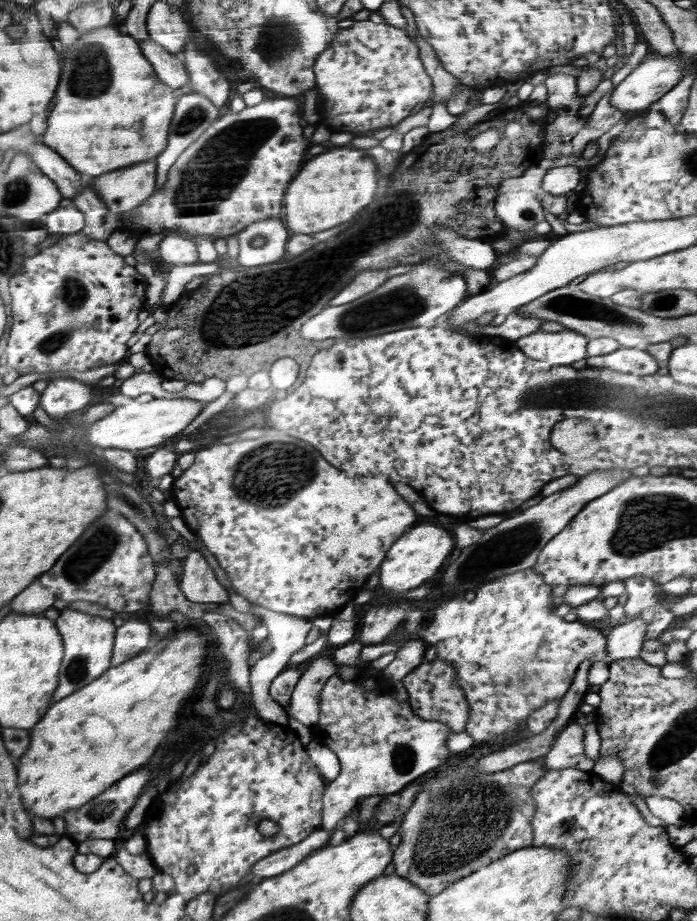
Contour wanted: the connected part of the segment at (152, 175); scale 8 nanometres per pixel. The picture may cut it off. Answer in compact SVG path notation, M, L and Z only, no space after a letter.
M147 160L142 166L93 177L91 187L112 212L120 215L133 210L156 191L156 171L156 160Z

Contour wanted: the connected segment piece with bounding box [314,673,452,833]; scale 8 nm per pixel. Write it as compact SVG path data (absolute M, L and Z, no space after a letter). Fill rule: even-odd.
M338 673L328 678L321 692L319 707L319 720L314 725L314 730L318 740L336 754L341 765L339 775L326 783L322 797L322 829L329 833L335 830L339 820L347 814L355 813L364 796L394 794L420 776L428 774L430 770L437 769L450 756L447 740L452 730L447 724L424 720L413 713L407 701L396 701L388 694L382 696L378 689L370 690L367 686L359 686L356 679L344 681Z

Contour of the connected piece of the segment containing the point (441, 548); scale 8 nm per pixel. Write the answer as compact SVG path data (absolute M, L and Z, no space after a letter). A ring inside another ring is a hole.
M418 524L416 528L400 536L388 550L384 562L380 564L380 586L394 592L415 589L439 571L438 568L442 567L452 548L454 548L454 540L444 528L434 524Z

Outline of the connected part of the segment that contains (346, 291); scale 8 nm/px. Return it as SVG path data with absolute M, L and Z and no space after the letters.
M364 270L346 288L342 288L340 294L334 298L334 302L332 300L328 302L328 306L348 304L348 302L352 302L368 292L373 292L376 288L381 288L388 279L388 274L384 270Z

